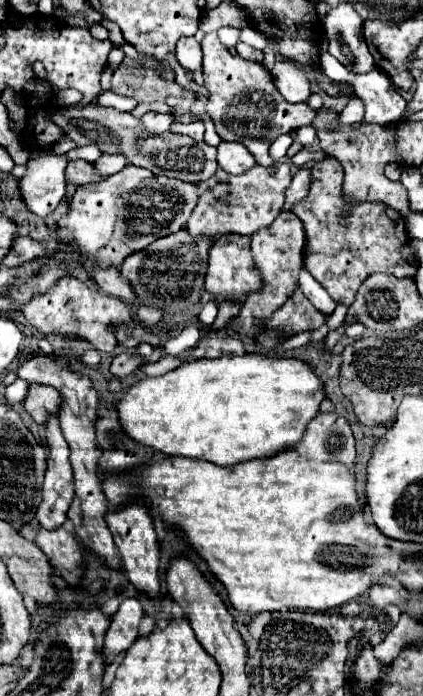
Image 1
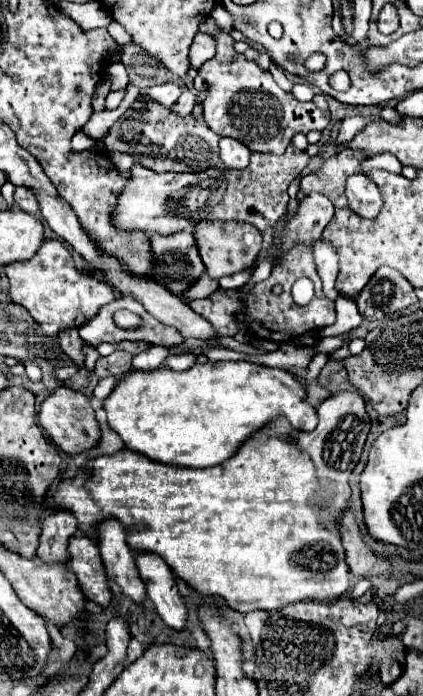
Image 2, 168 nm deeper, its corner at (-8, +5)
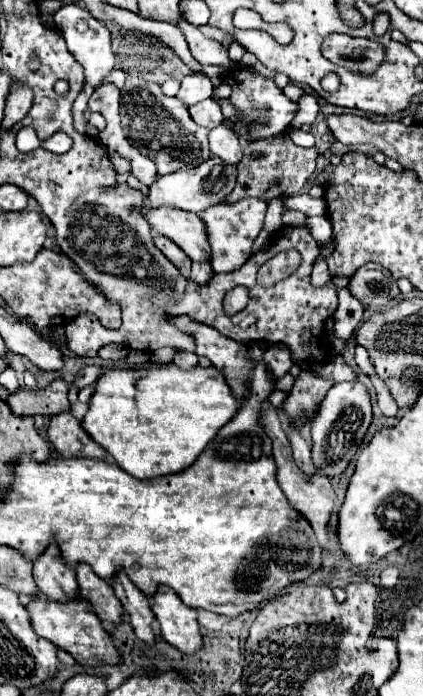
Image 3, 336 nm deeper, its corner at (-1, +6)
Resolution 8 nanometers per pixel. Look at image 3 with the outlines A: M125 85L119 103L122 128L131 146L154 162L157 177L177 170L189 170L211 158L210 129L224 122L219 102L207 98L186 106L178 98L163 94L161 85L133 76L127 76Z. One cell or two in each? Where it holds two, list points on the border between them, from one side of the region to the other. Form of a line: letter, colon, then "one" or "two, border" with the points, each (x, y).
A: two, border (187, 106), (189, 114), (200, 125), (205, 125), (209, 129)

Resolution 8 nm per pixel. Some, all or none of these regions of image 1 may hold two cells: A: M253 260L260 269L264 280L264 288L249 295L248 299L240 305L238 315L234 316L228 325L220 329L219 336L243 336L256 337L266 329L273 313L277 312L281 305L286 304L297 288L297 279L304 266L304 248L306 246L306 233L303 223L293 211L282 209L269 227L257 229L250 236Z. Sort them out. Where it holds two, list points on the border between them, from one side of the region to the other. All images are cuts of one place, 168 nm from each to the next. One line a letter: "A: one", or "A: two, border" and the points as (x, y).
A: one

